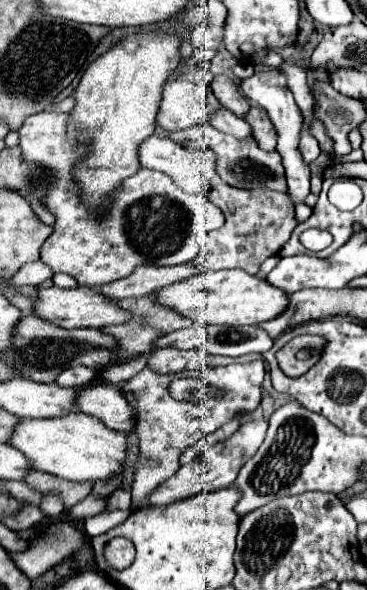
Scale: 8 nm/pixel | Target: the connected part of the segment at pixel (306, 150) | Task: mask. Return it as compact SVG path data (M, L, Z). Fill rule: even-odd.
M303 116L303 130L301 130L301 140L299 140L299 152L303 156L303 160L309 164L319 156L319 142L315 140L315 136L309 132L309 122Z

